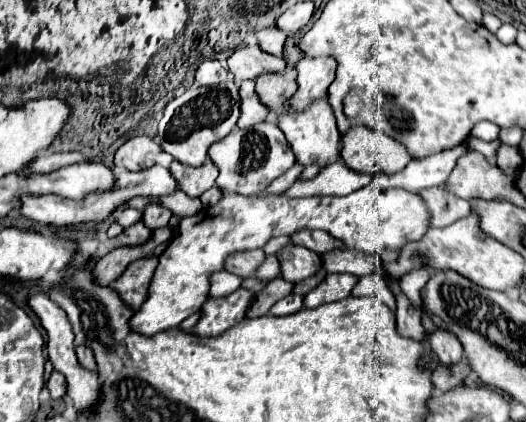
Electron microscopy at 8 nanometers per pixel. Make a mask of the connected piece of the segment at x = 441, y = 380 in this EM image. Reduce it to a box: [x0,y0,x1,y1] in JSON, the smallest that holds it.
[431,361,469,393]

